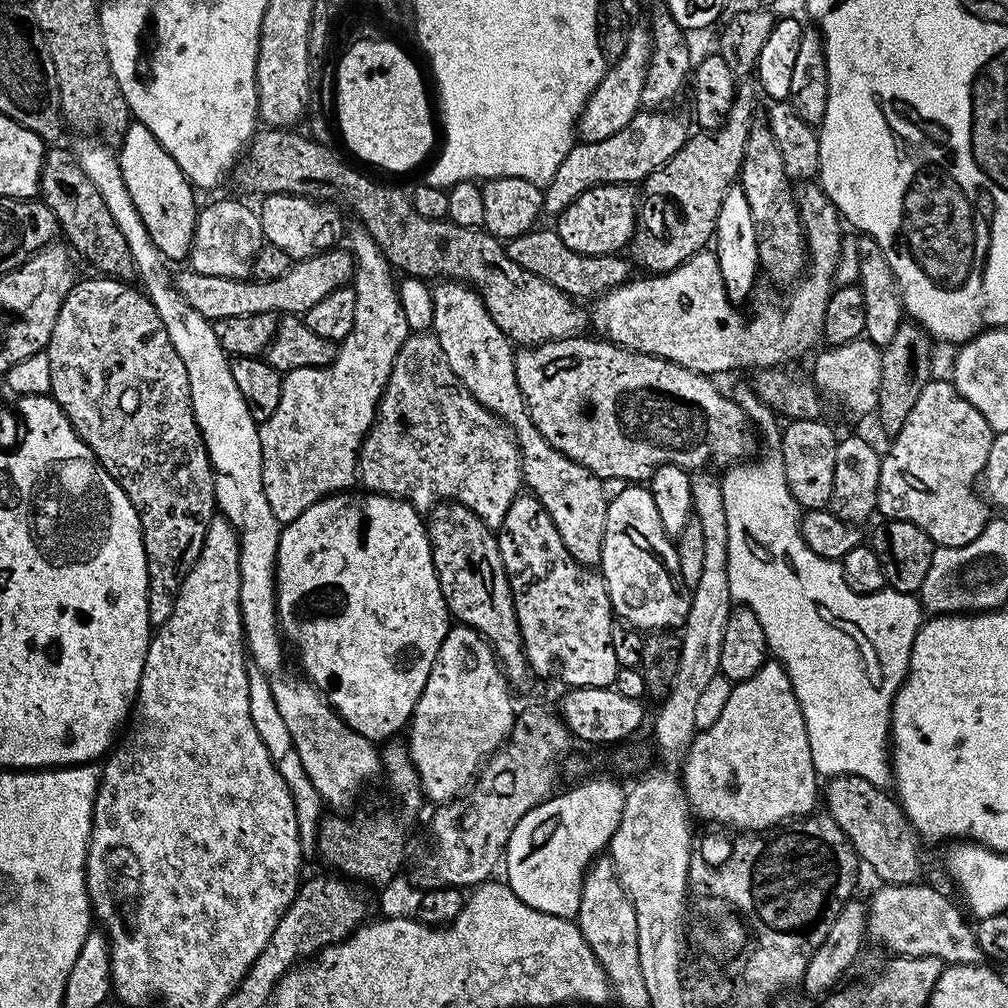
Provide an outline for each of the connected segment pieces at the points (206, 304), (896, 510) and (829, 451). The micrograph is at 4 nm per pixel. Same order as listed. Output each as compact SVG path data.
M337 246L318 256L295 261L286 274L269 280L222 278L218 274L198 274L192 267L184 266L180 273L175 273L174 287L190 306L194 306L194 310L198 310L198 314L202 314L202 318L215 322L222 318L242 318L242 314L306 313L310 306L318 306L326 294L345 287L353 273L351 252Z
M932 378L918 395L909 420L891 441L892 445L889 446L888 452L886 448L883 453L880 461L882 474L878 478L878 502L876 503L879 515L889 520L914 522L914 526L930 534L932 543L935 545L962 547L973 542L990 519L989 505L982 499L981 493L977 489L976 493L972 487L975 484L977 487L986 460L990 458L993 435L992 427L986 422L986 418L982 418L982 414L974 410L974 406L962 396L951 379Z
M793 420L783 429L780 442L786 482L801 509L828 508L834 490L834 454L838 436L822 420Z

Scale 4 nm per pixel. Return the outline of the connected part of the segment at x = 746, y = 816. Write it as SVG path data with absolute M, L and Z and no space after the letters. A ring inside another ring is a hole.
M765 662L758 674L754 674L754 678L746 678L733 687L718 722L697 731L692 737L692 743L688 745L683 757L683 764L684 799L688 801L693 817L701 816L716 824L729 824L732 828L741 828L741 833L751 834L783 825L793 818L811 816L817 811L818 773L810 754L806 722L792 689L788 671L779 662Z

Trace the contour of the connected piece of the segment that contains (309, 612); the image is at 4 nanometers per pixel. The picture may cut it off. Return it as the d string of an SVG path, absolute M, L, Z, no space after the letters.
M345 490L339 494L326 496L317 504L312 504L300 517L283 525L276 555L276 614L281 633L289 645L292 643L300 651L300 660L308 671L305 672L307 679L316 685L316 691L358 734L373 742L384 742L395 737L392 735L400 727L401 731L411 721L412 711L416 708L418 698L426 686L426 678L442 646L442 638L446 638L448 633L450 613L440 589L438 574L434 570L425 517L414 505L407 504L397 496L383 496L381 492L367 490L356 491Z

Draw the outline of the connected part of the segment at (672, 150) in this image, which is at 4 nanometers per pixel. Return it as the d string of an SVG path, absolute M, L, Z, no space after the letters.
M641 110L618 134L602 138L602 142L573 143L562 166L558 166L554 178L544 188L544 212L552 218L559 216L578 194L599 184L639 185L651 172L672 160L688 141L690 128L678 117L668 114L664 110Z

